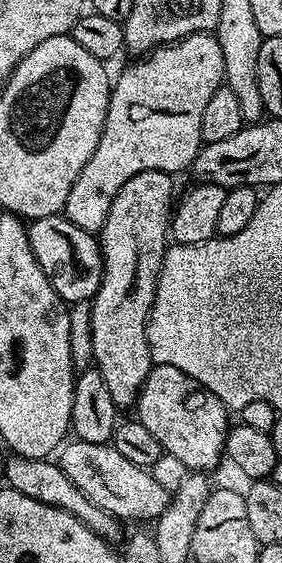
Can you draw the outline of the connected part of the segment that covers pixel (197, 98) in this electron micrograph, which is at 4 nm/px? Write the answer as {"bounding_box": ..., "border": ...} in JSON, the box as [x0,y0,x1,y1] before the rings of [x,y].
{"bounding_box":[64,32,224,235],"border":[[[213,32],[188,35],[182,41],[163,45],[135,61],[138,62],[128,66],[113,82],[100,143],[96,143],[92,159],[84,163],[84,171],[76,175],[72,191],[68,191],[64,215],[76,223],[76,227],[95,235],[101,234],[108,211],[112,211],[112,199],[116,199],[120,187],[124,187],[132,175],[140,175],[140,171],[178,175],[181,169],[189,170],[193,166],[198,150],[204,144],[200,135],[204,106],[224,85],[224,51],[220,51],[220,43]]]}

